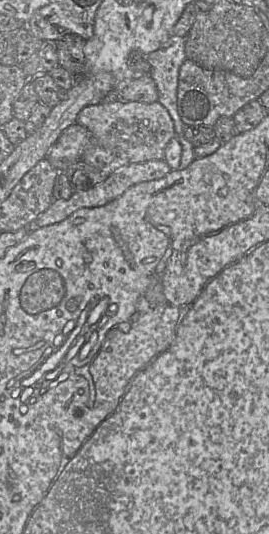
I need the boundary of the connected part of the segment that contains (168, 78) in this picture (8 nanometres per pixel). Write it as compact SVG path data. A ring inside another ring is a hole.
M186 36L171 37L167 44L151 52L147 57L151 66L149 75L154 80L158 90L158 102L169 112L177 135L183 135L185 127L177 110L179 70L187 59L185 43Z

